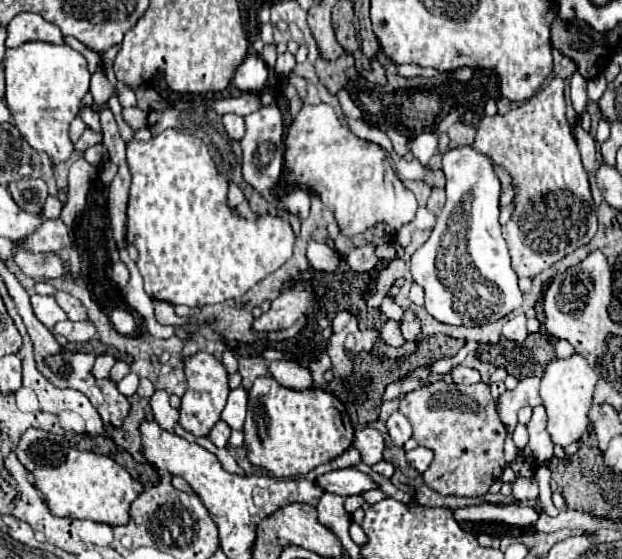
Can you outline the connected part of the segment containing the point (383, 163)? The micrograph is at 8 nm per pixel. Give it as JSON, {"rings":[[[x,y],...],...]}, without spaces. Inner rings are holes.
{"rings":[[[304,103],[288,127],[284,145],[284,173],[274,195],[282,197],[296,185],[316,193],[334,213],[342,235],[360,235],[376,223],[388,223],[392,229],[400,229],[414,219],[418,209],[416,197],[396,177],[388,153],[380,145],[356,137],[328,103]]]}

